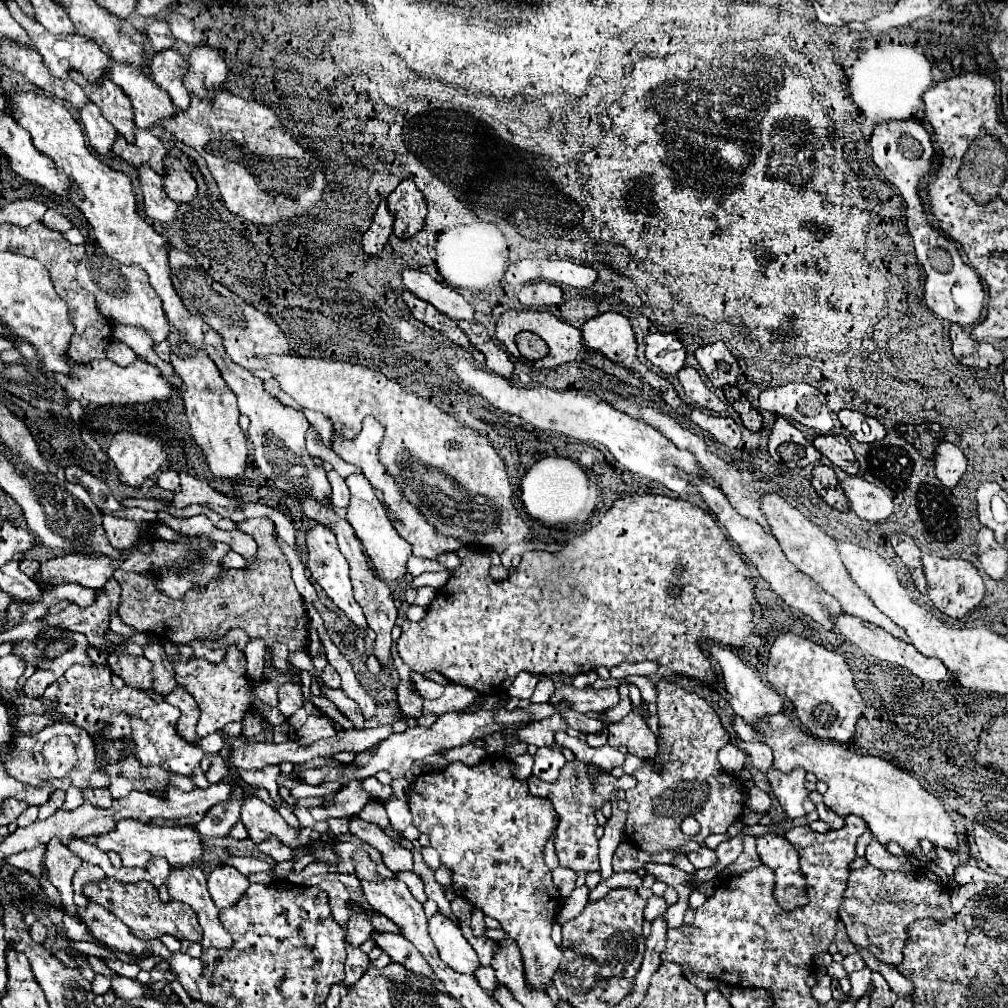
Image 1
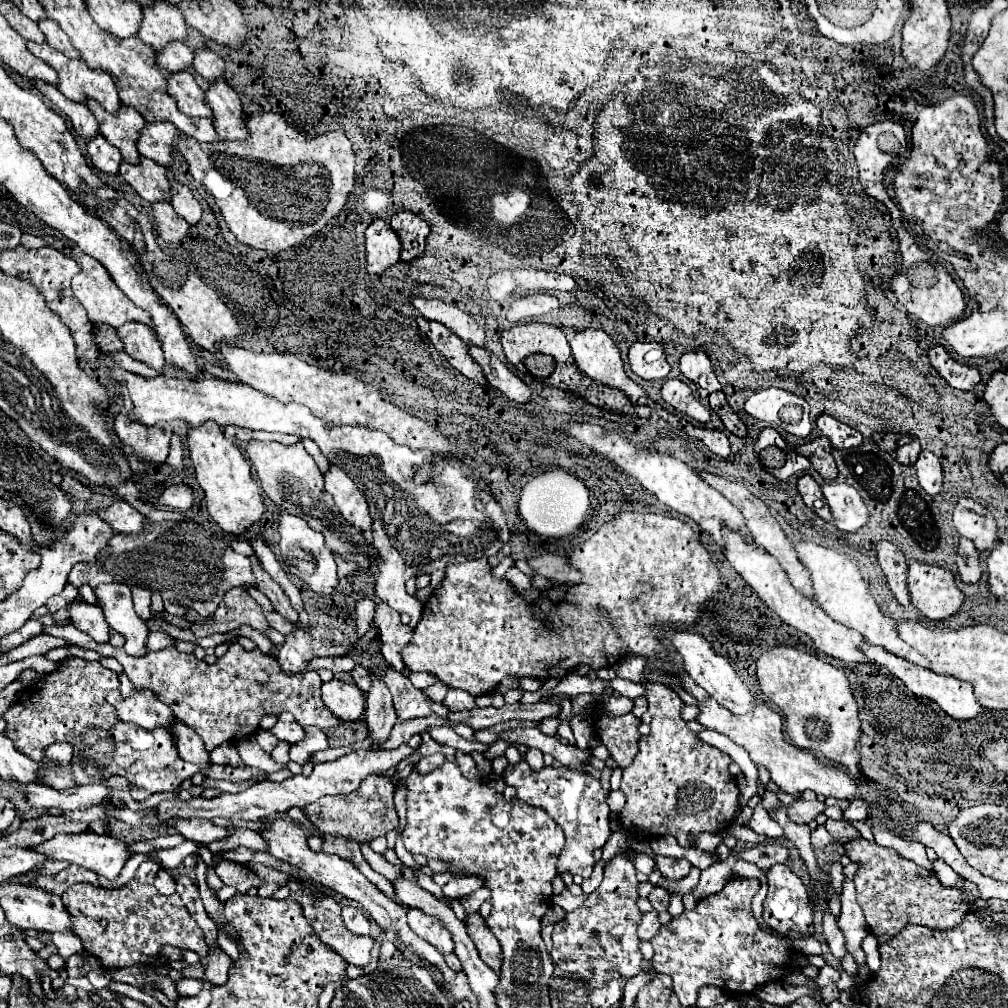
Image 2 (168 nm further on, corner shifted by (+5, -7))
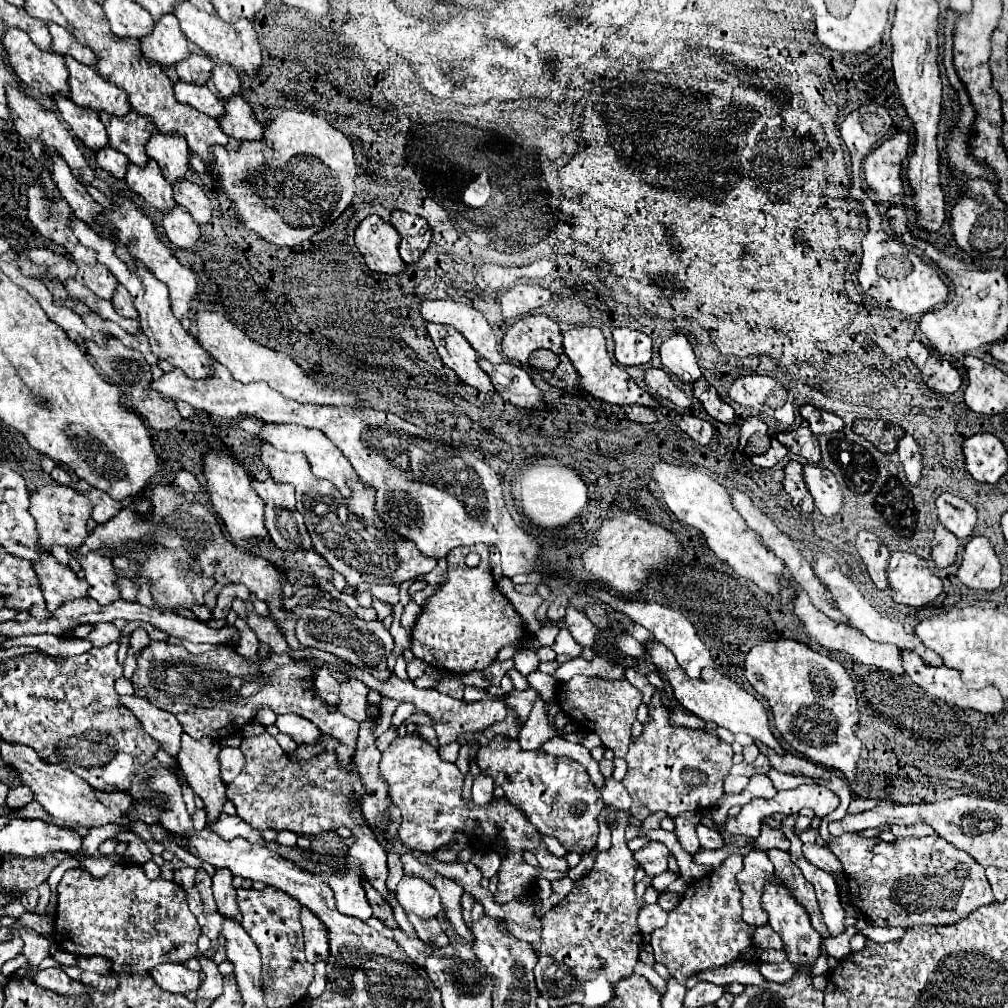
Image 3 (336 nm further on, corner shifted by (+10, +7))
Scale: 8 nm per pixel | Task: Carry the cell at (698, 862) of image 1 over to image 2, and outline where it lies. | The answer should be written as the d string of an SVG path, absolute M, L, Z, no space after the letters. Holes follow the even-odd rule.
M654 856L654 860L656 860L660 874L670 880L684 878L692 868L692 864L688 860L676 860L676 858L666 858L666 856Z

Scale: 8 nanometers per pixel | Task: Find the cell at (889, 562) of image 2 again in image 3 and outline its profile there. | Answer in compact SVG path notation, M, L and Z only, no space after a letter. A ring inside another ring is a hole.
M869 530L859 532L857 536L857 550L863 562L867 564L867 570L875 582L877 588L887 588L887 562L891 558L891 550L881 542L879 536L875 536Z

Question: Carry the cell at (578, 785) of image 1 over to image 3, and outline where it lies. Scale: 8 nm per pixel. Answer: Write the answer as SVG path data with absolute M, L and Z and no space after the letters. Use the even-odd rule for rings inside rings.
M497 736L489 742L489 746L479 748L477 762L485 774L493 776L497 786L503 786L507 800L513 802L515 806L519 806L527 814L527 818L539 828L539 832L543 832L545 836L557 838L567 852L587 854L595 848L597 834L599 834L597 816L605 802L601 798L601 790L591 782L587 770L579 762L575 762L573 758L567 758L567 756L553 756L543 750L523 750L515 740L511 740L509 746L505 748L503 736Z

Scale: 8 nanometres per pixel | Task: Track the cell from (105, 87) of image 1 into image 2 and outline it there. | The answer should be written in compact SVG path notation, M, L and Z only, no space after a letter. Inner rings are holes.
M122 106L116 116L108 122L100 122L100 134L120 150L128 164L140 164L140 154L136 152L136 142L144 128L144 118L128 106Z

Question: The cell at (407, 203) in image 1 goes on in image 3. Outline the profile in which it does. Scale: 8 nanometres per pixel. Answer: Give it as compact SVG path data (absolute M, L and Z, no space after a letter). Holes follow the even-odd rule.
M393 210L389 222L401 234L401 246L399 246L401 258L405 262L417 262L421 252L431 242L431 234L425 234L429 230L429 224L421 216L413 216L403 210Z

